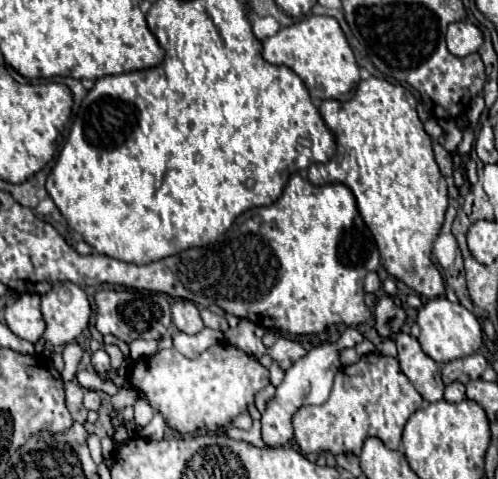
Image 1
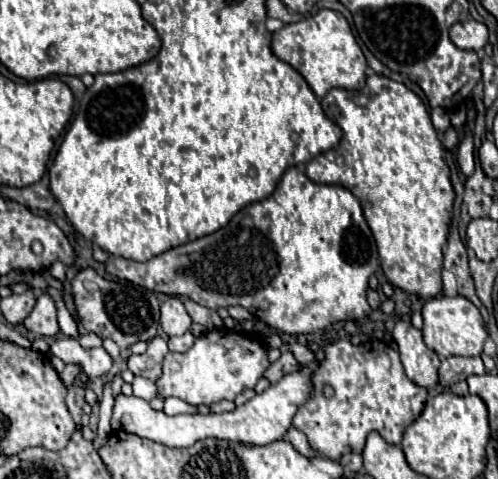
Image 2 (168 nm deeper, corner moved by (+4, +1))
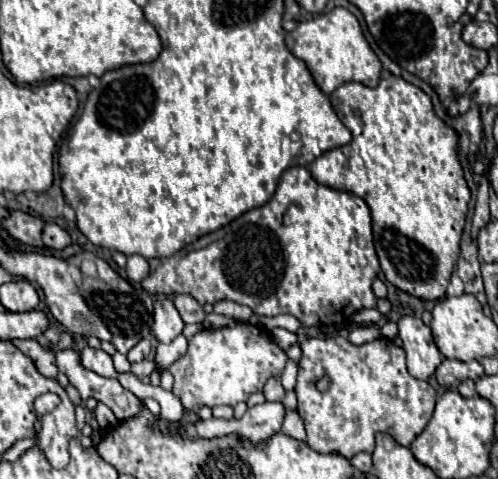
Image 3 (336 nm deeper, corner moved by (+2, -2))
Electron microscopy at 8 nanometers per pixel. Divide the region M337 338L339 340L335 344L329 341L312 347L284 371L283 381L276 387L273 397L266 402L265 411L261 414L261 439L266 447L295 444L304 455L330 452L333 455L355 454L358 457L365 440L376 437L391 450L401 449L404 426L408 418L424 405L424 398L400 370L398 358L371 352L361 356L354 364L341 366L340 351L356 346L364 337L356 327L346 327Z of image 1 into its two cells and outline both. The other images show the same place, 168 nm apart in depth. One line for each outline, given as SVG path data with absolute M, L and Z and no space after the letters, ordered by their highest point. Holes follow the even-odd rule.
M346 327L337 338L339 340L335 344L329 341L312 347L287 371L284 371L283 381L276 387L273 397L266 402L265 411L261 414L261 439L266 447L286 447L294 444L293 417L302 406L321 405L327 402L333 387L334 376L342 367L339 361L340 351L352 348L364 339L356 327Z
M371 352L336 372L327 402L302 406L297 411L292 421L294 444L304 455L330 452L358 457L365 440L376 437L391 450L401 449L404 426L424 403L424 398L400 370L398 358Z

